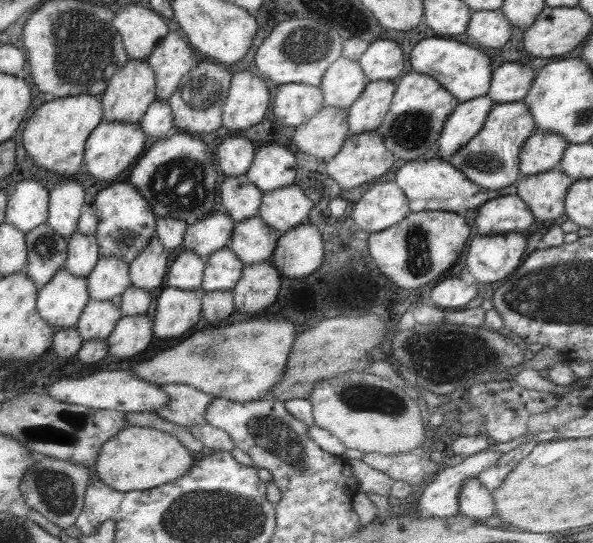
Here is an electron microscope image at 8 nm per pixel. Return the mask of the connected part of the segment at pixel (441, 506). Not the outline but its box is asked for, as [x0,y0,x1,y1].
[414,449,500,518]

